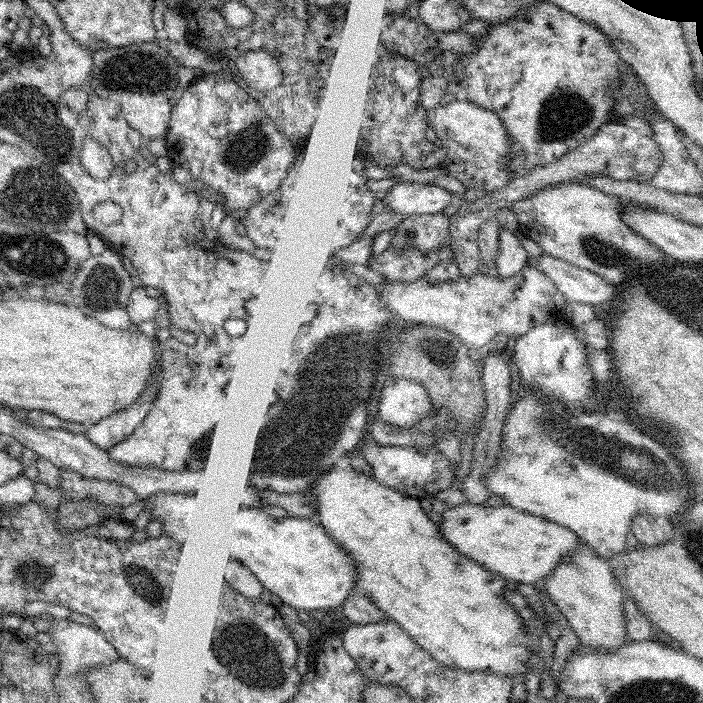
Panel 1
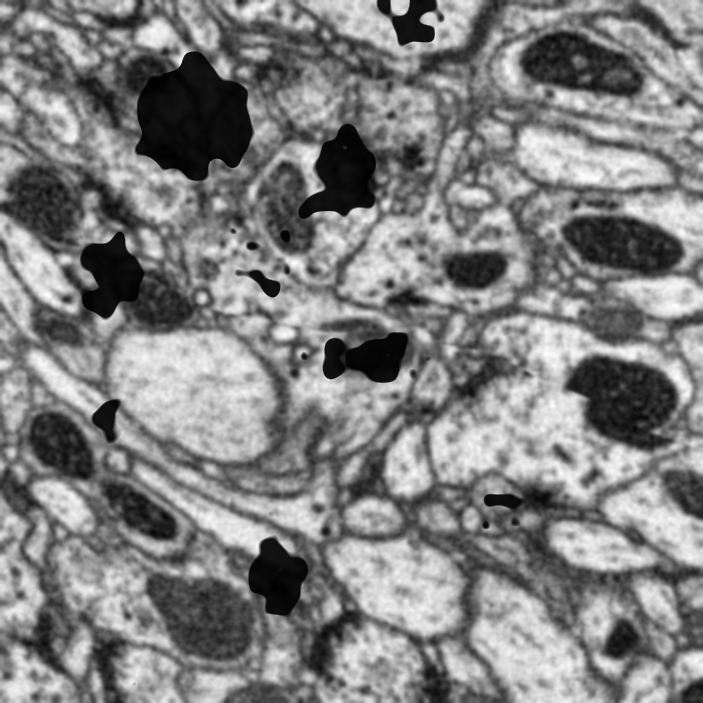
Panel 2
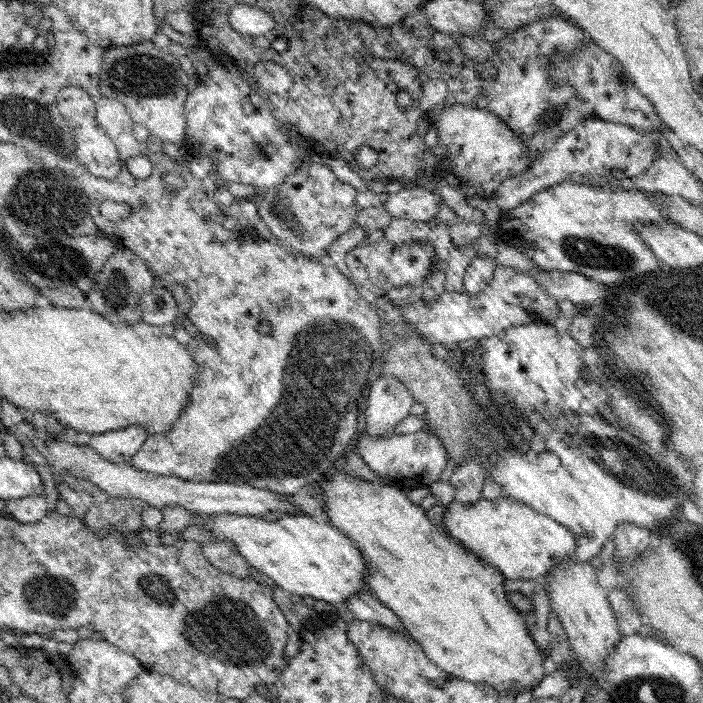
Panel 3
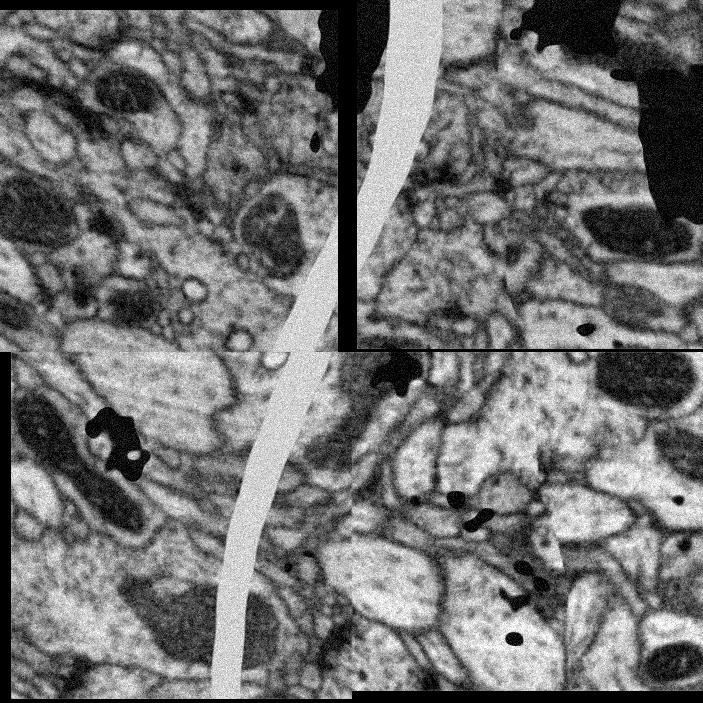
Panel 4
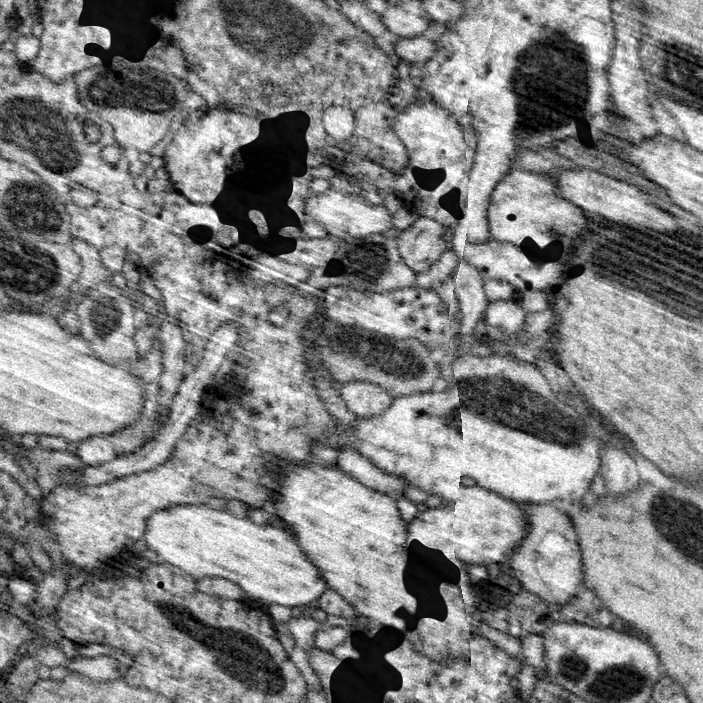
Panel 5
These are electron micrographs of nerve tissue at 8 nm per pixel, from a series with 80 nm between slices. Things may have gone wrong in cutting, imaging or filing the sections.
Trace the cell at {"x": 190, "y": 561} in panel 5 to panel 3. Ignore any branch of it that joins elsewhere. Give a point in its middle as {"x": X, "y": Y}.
{"x": 309, "y": 558}

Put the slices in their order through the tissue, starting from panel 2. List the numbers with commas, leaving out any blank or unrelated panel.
2, 4, 3, 1, 5

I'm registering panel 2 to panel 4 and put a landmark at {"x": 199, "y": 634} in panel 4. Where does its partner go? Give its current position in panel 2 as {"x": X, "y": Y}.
{"x": 212, "y": 630}

